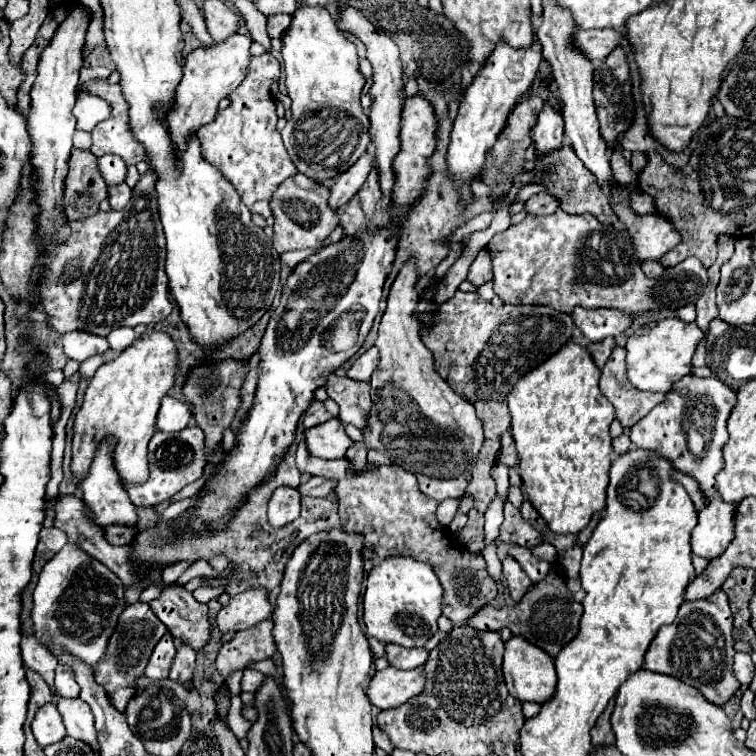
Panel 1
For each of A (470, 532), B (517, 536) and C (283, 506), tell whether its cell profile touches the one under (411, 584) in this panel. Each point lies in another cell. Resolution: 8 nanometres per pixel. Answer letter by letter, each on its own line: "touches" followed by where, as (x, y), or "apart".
A: apart
B: apart
C: apart

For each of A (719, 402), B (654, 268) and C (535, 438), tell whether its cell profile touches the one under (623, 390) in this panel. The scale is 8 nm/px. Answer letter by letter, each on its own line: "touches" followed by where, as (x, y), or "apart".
A: touches (650, 410)
B: apart
C: touches (605, 395)

